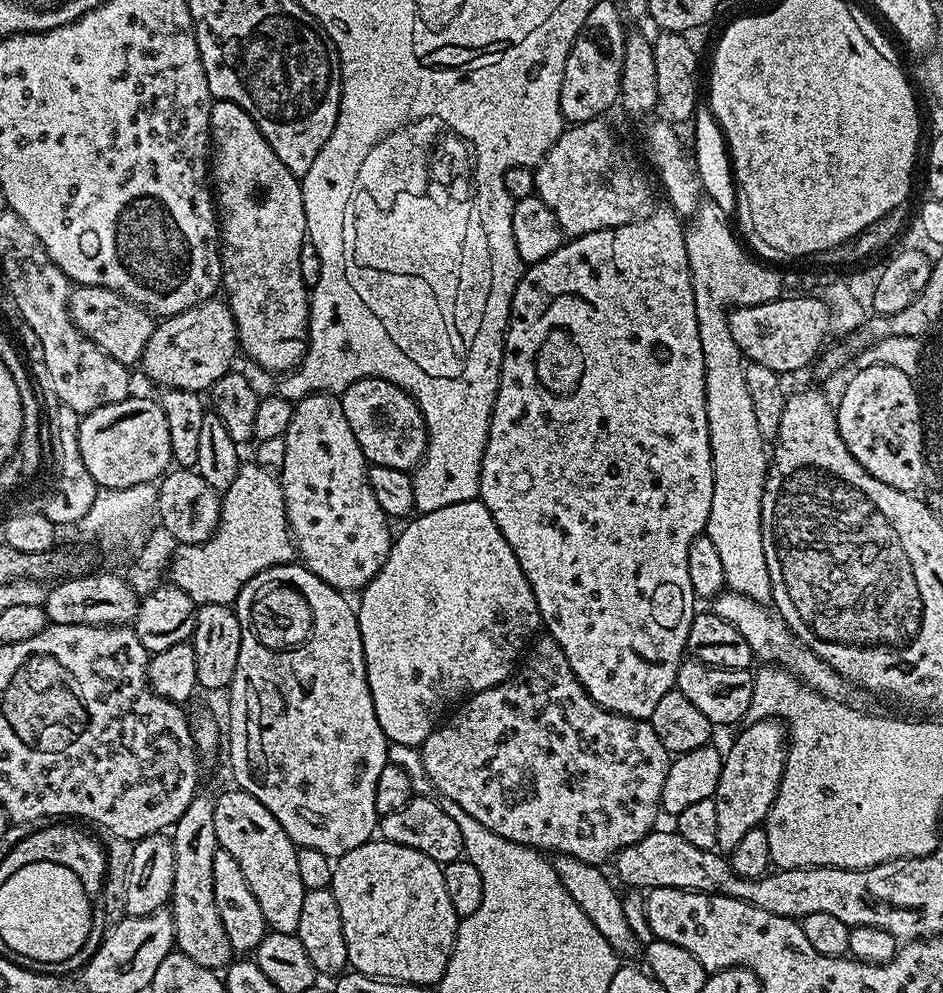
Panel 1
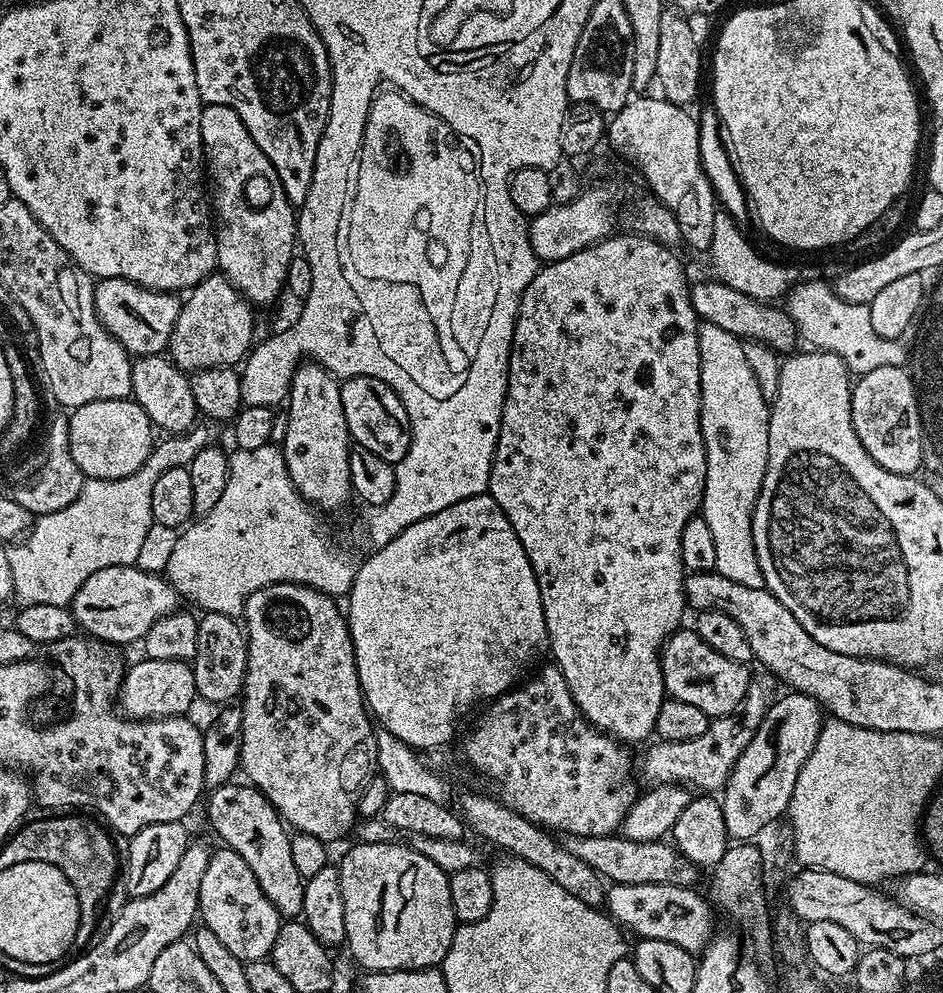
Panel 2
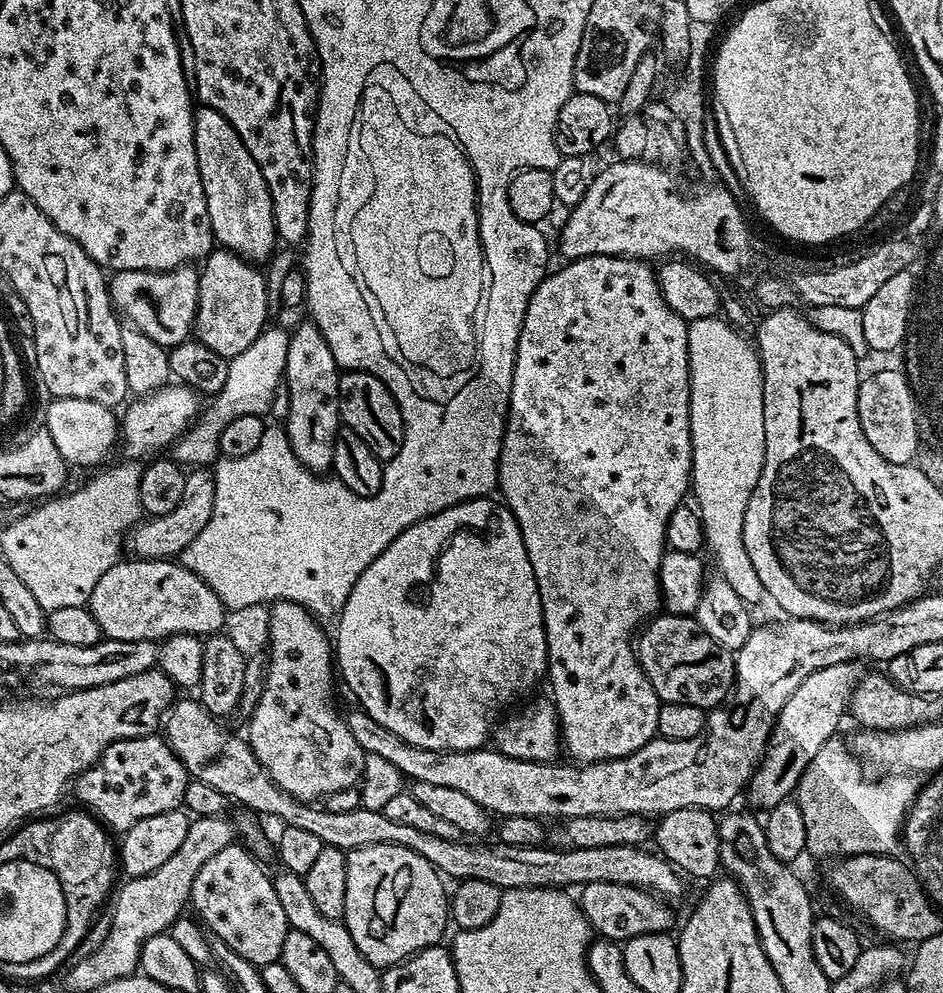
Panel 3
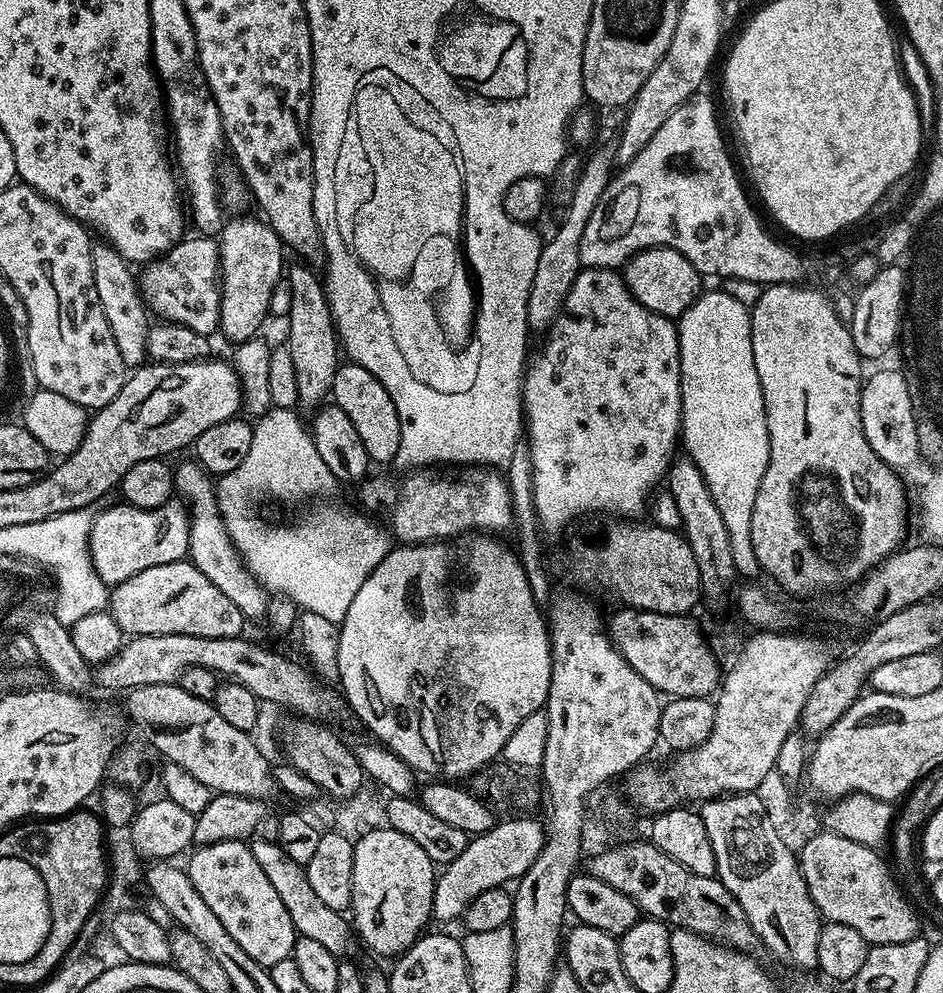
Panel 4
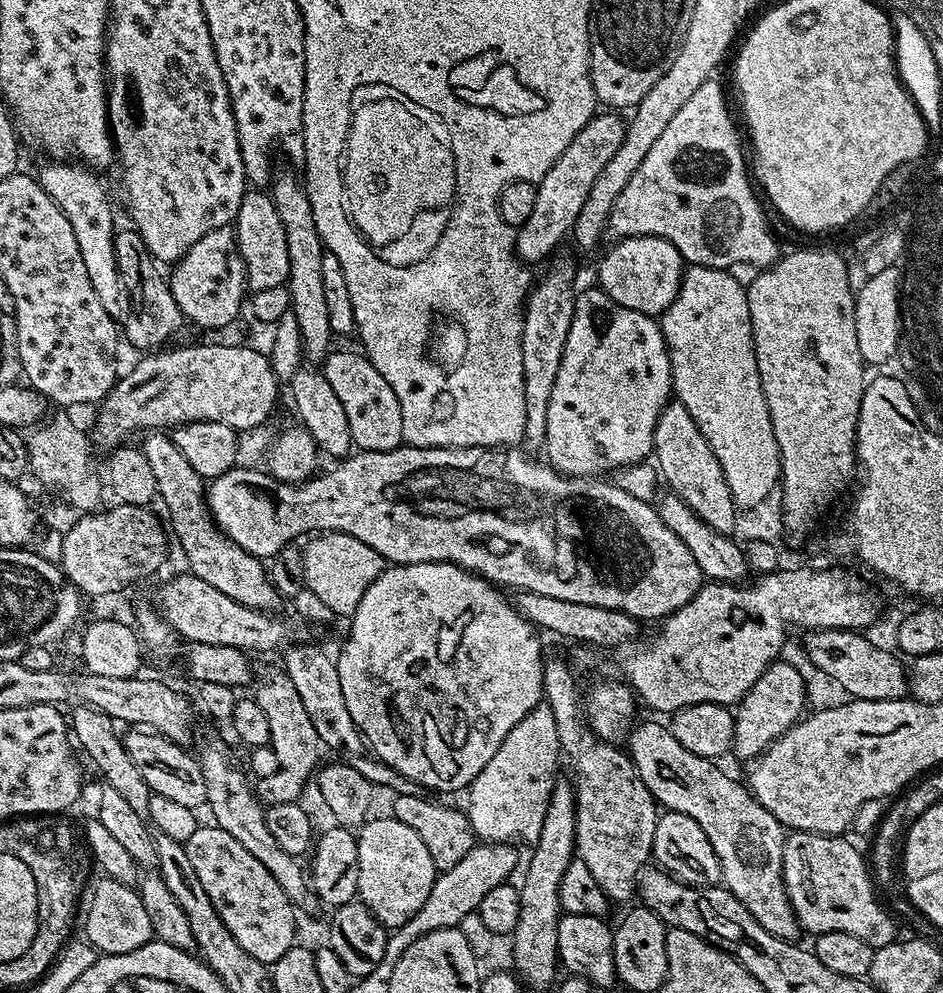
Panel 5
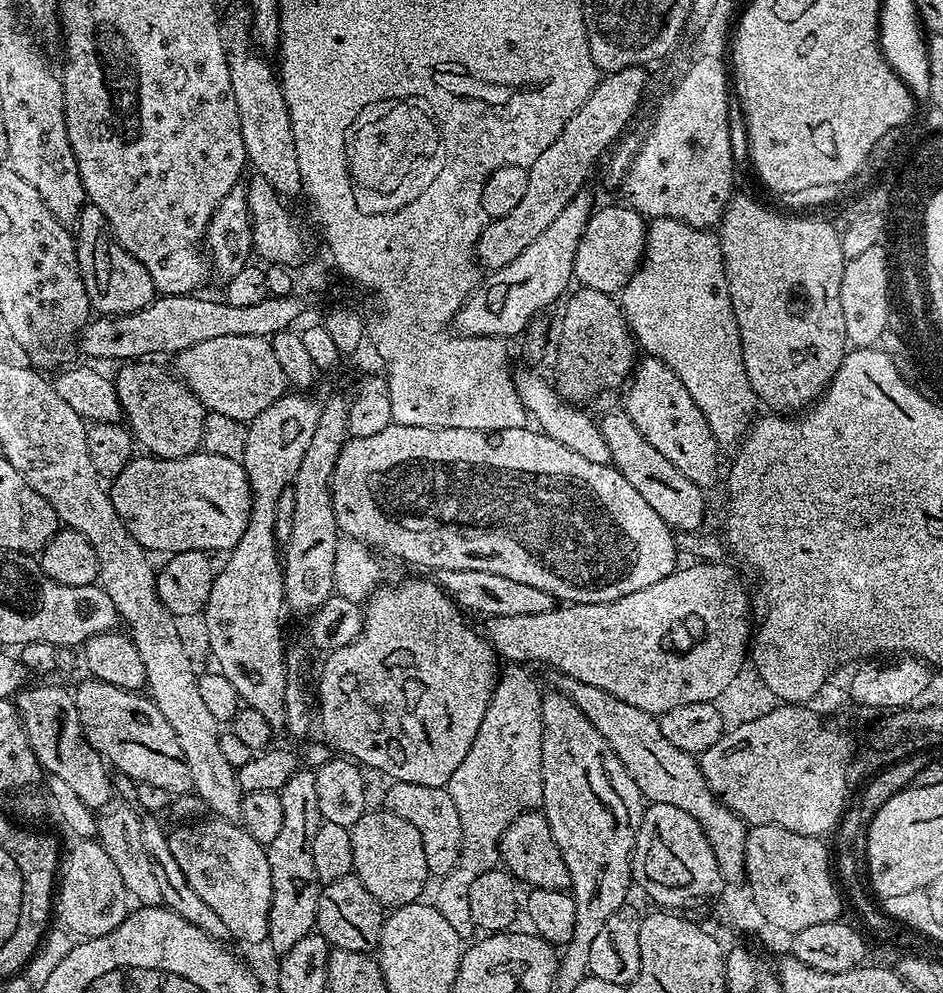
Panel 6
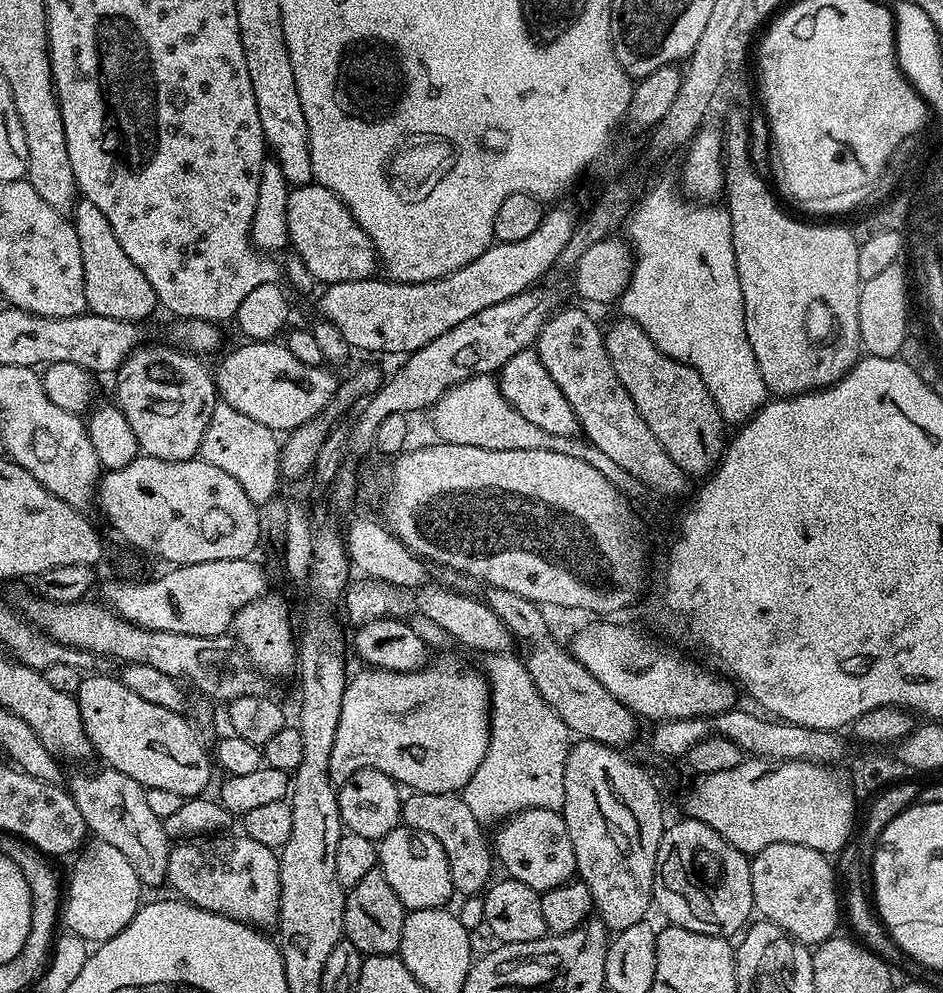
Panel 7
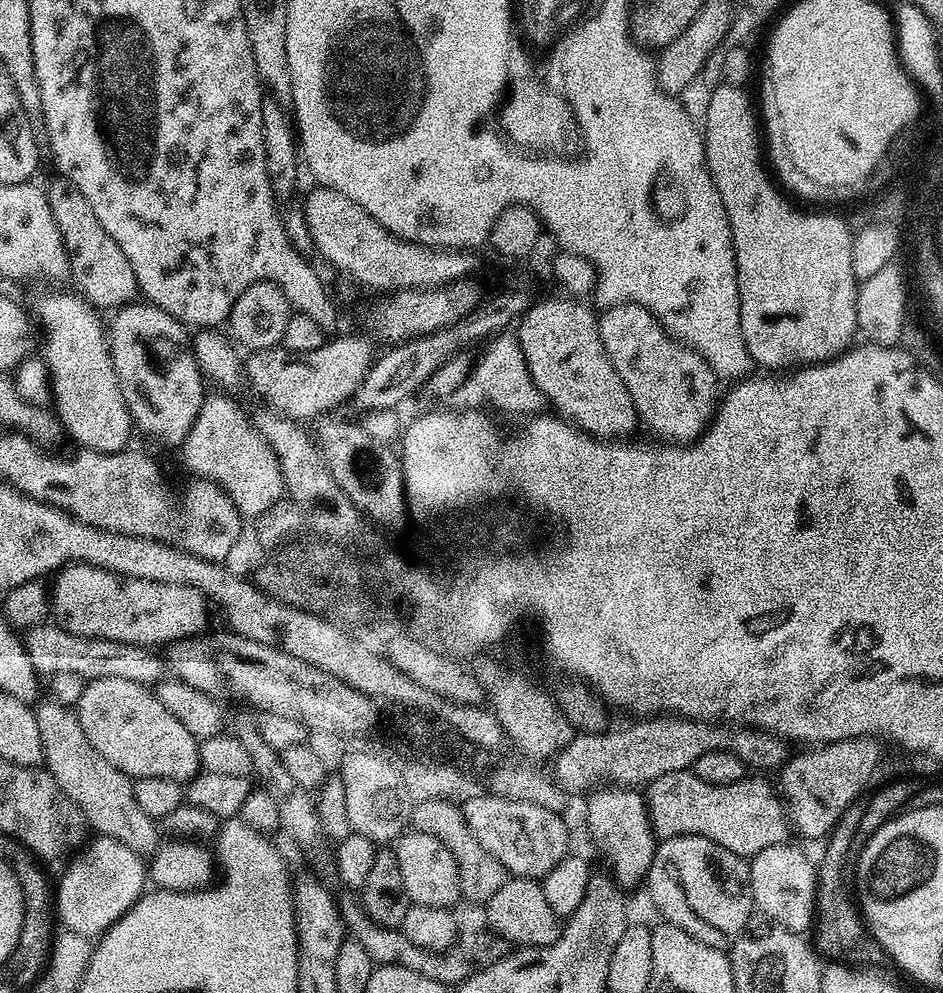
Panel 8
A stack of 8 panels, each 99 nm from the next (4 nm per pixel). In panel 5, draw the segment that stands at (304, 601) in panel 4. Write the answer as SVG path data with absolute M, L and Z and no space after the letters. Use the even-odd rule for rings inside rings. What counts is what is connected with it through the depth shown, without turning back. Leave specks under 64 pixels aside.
M345 532L320 534L308 542L308 548L303 549L306 588L313 591L336 618L351 618L356 612L358 602L362 602L362 594L366 594L368 587L381 574L380 555L370 546L366 546L366 542L358 542L358 538L348 536Z

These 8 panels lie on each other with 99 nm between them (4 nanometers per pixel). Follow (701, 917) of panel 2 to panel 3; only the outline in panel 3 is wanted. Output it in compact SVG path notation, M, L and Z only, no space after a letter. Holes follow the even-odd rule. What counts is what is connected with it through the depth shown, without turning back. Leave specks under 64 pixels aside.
M590 882L583 885L579 892L578 903L597 937L623 942L642 934L668 932L671 929L673 905L655 892L614 882Z

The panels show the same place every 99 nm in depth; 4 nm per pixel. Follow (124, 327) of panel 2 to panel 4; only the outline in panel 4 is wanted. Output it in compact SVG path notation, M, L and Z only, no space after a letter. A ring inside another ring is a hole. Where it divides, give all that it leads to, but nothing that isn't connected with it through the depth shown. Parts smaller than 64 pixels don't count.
M192 234L179 240L169 252L143 265L138 285L145 305L161 321L184 324L211 337L220 325L220 246L211 235Z

